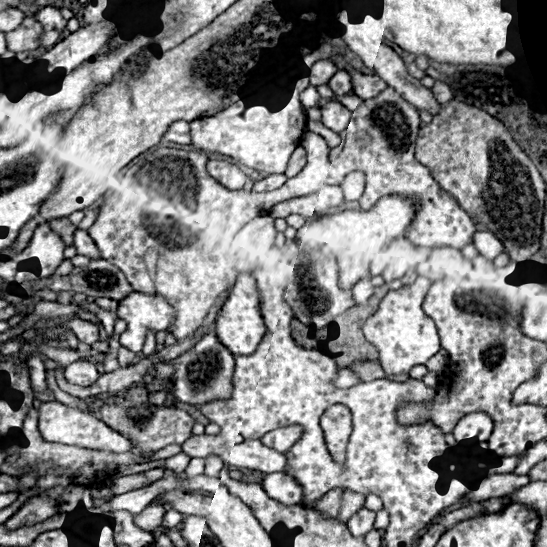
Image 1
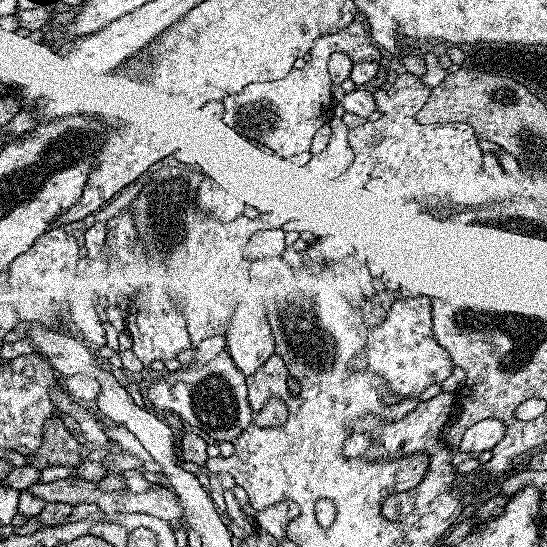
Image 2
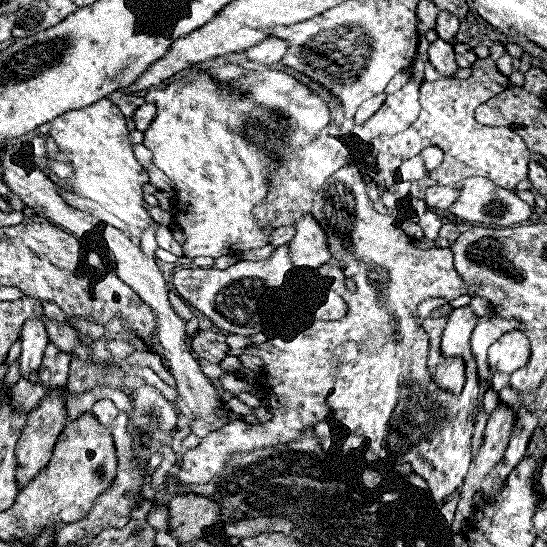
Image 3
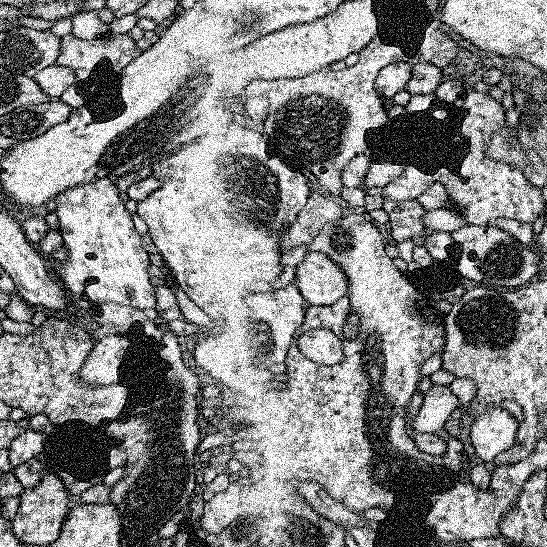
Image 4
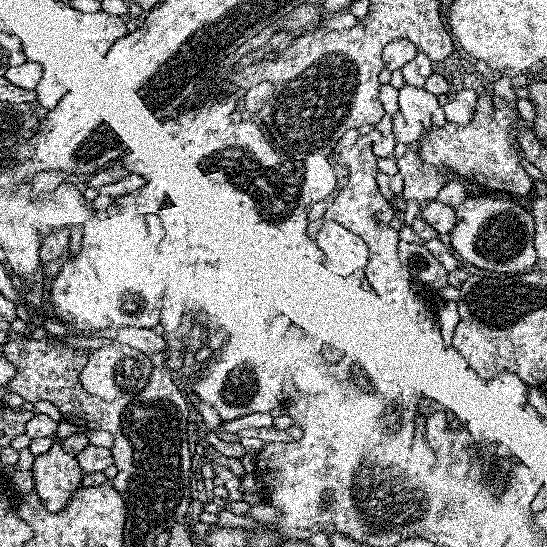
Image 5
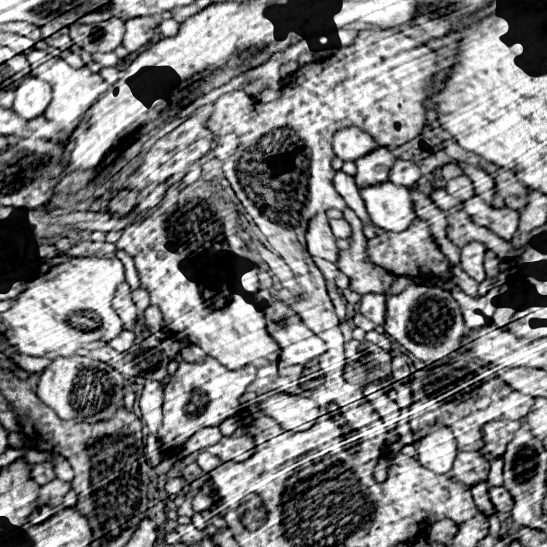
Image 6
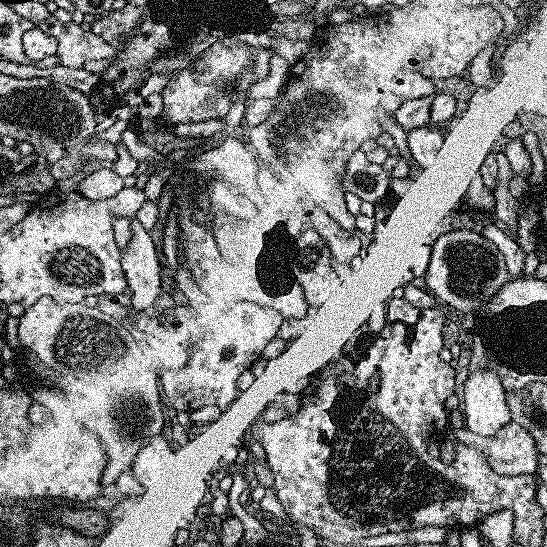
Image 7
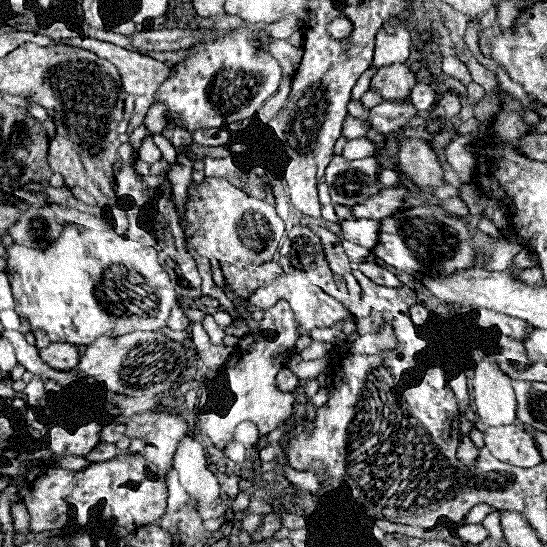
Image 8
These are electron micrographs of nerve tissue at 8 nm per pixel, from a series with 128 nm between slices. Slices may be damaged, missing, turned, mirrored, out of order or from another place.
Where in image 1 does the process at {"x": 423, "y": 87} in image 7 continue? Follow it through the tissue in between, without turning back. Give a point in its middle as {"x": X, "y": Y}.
{"x": 320, "y": 75}

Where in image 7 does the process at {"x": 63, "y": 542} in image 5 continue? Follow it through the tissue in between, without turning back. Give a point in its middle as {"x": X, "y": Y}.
{"x": 67, "y": 463}

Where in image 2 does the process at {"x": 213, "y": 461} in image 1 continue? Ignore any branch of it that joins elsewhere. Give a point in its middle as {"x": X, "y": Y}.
{"x": 235, "y": 513}

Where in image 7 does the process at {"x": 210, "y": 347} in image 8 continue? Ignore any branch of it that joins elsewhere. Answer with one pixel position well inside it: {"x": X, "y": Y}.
{"x": 139, "y": 261}

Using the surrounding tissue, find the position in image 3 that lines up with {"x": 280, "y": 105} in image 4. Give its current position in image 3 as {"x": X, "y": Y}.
{"x": 310, "y": 39}

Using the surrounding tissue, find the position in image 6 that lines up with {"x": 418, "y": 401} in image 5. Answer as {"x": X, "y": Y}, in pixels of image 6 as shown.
{"x": 378, "y": 438}

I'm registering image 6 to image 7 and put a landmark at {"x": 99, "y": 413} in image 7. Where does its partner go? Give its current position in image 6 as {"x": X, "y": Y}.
{"x": 94, "y": 486}

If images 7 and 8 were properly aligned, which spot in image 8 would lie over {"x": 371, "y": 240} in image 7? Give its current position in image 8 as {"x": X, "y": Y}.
{"x": 352, "y": 237}

